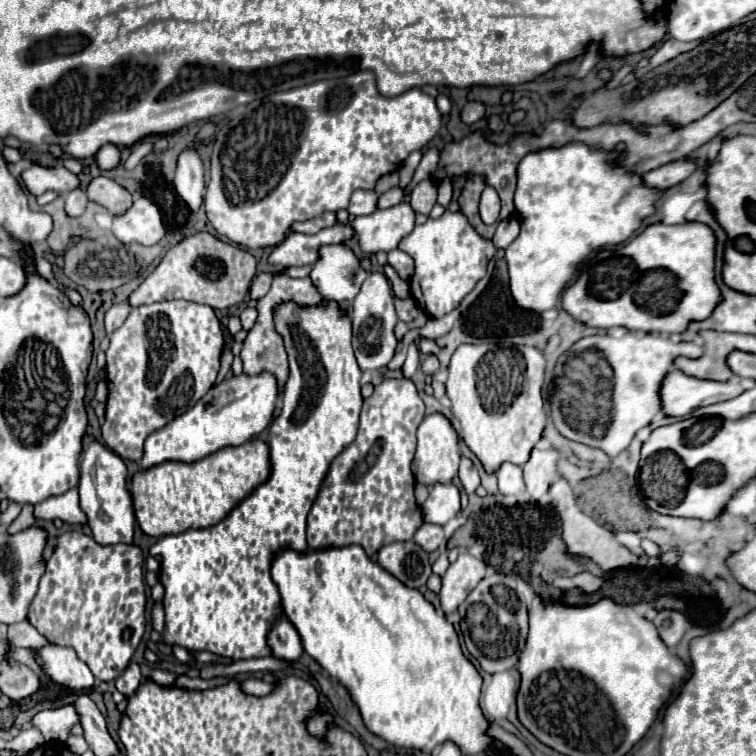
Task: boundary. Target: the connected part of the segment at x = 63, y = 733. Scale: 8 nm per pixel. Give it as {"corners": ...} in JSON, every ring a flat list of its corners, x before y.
{"corners":[[69,703,69,705,55,707,55,709,37,711,35,717,31,719,31,723,33,723,33,727,37,727,43,733,47,743,51,743,51,741,65,743,67,737,71,735,71,729,81,723,81,717,79,717,75,705]]}

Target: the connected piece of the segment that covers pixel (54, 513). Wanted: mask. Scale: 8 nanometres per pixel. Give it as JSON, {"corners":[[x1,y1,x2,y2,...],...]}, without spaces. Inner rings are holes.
{"corners":[[75,487,59,497,49,497,41,505,35,505,33,515,35,519,61,519,71,525,87,525,87,517,79,505,79,495]]}

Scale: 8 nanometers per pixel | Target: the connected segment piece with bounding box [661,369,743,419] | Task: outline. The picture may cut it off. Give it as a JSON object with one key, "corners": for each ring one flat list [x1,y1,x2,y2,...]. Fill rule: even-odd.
{"corners":[[671,369,661,387,663,413,669,417,689,417,695,409,729,401,743,393,739,381,705,381,685,375,679,369]]}

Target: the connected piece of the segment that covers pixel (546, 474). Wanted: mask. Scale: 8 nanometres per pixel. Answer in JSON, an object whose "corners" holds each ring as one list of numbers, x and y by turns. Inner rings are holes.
{"corners":[[533,449,529,461,523,465,525,485,529,493,535,493,535,497,543,495,551,483,555,483,557,475,557,459,559,451,555,449]]}

